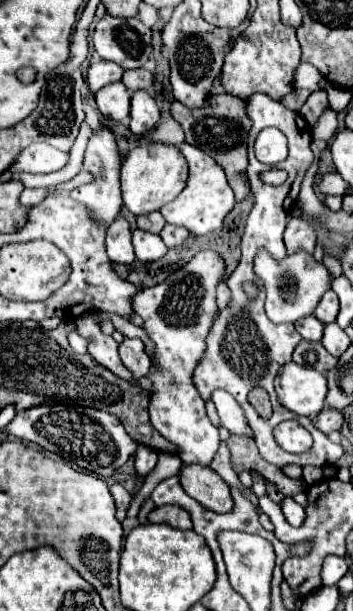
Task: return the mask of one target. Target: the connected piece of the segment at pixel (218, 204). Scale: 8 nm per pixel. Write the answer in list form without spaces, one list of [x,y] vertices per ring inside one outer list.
[[[181,142],[175,146],[189,162],[189,180],[187,180],[187,188],[173,202],[169,202],[161,208],[163,218],[169,224],[189,228],[191,234],[207,234],[207,232],[219,230],[223,226],[225,216],[235,206],[235,196],[233,196],[233,190],[225,178],[221,164],[215,158],[211,158],[209,154],[205,154],[203,150],[199,150],[197,146],[191,146],[187,142]]]

